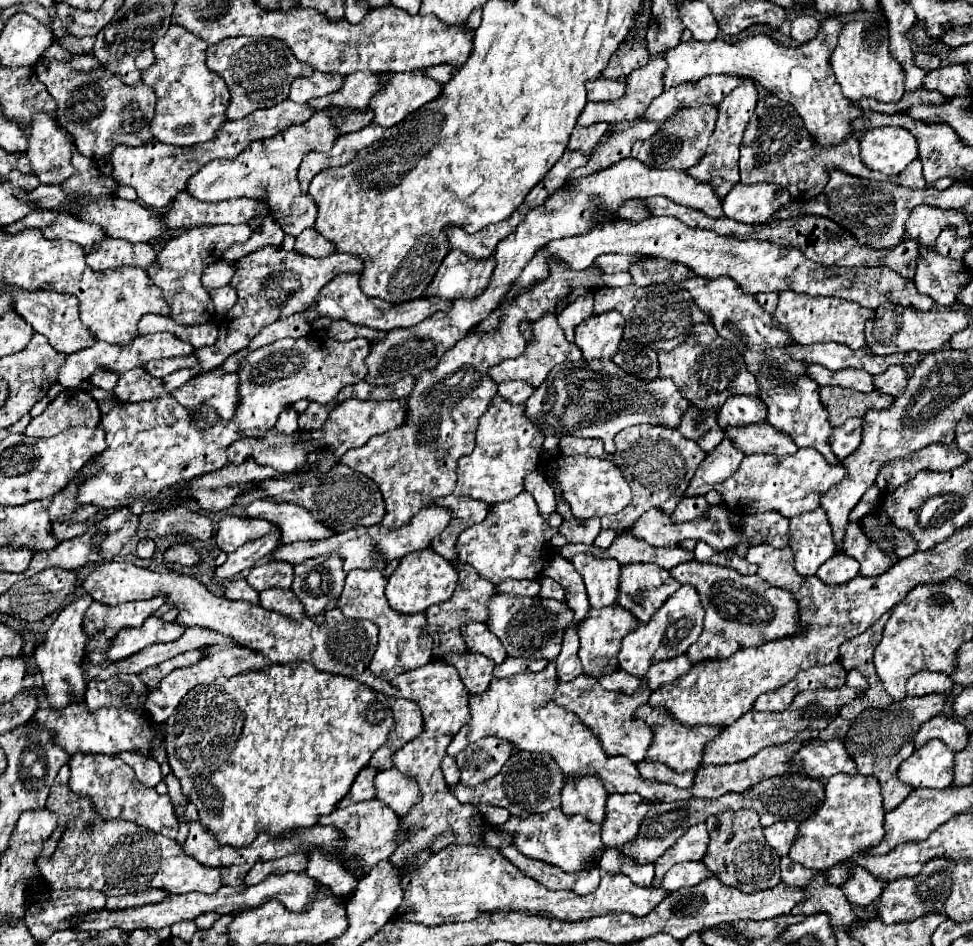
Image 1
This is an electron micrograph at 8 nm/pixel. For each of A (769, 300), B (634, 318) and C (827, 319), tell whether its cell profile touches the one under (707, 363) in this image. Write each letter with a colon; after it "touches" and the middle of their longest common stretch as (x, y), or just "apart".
A: apart
B: touches (685, 338)
C: apart

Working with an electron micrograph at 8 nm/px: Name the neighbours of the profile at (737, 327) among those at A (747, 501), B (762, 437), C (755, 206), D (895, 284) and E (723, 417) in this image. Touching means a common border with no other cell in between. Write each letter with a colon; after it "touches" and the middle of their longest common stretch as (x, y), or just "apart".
A: touches (820, 454)
B: touches (782, 432)
C: apart
D: touches (731, 279)
E: touches (764, 404)

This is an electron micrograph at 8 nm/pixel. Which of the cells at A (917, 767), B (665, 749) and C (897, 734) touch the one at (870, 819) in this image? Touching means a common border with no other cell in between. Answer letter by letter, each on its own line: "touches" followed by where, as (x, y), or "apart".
A: apart
B: apart
C: touches (879, 787)

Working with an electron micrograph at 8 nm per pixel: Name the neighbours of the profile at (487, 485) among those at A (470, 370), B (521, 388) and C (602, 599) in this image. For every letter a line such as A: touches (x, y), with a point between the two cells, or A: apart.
A: touches (474, 443)
B: touches (509, 400)
C: apart

